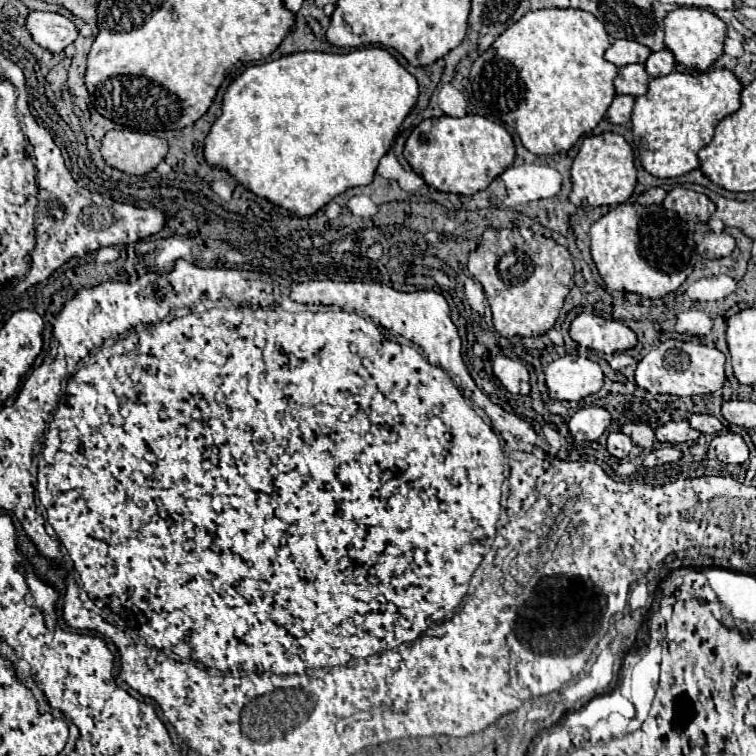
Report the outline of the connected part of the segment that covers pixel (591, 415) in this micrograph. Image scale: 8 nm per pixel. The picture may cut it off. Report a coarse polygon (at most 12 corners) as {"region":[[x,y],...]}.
{"region":[[605,408],[577,410],[567,422],[573,440],[595,442],[611,424]]}

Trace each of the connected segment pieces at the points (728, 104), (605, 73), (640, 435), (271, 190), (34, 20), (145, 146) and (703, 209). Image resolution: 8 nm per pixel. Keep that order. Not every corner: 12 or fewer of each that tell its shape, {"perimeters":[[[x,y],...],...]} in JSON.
{"perimeters":[[[729,70],[671,72],[635,98],[643,170],[677,178],[741,106]],[[529,12],[469,72],[483,114],[531,154],[603,120],[605,26]],[[647,424],[621,428],[639,448],[653,448],[655,434]],[[385,48],[227,86],[205,162],[299,218],[371,184],[419,96]],[[29,12],[25,28],[53,54],[77,38],[75,24],[53,12]],[[131,130],[101,140],[103,160],[127,174],[151,172],[167,140]],[[681,186],[667,192],[663,206],[685,222],[707,222],[715,204]]]}

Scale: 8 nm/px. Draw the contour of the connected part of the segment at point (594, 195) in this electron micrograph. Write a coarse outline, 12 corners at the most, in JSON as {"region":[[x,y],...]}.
{"region":[[615,132],[587,136],[571,166],[575,206],[617,206],[637,184]]}

